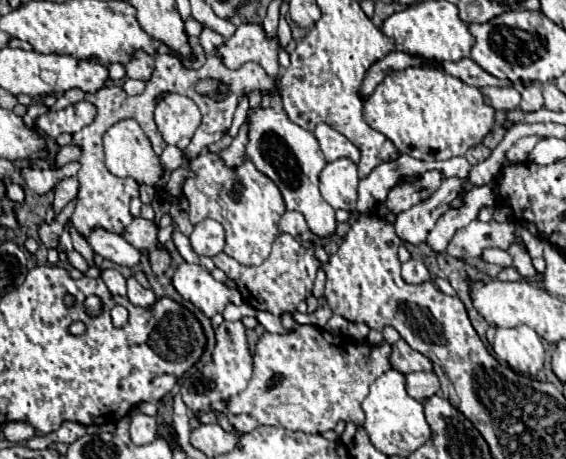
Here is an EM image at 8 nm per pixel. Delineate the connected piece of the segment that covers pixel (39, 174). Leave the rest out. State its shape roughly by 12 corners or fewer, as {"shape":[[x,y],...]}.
{"shape":[[78,161],[58,169],[22,167],[26,187],[46,195],[78,171]]}

